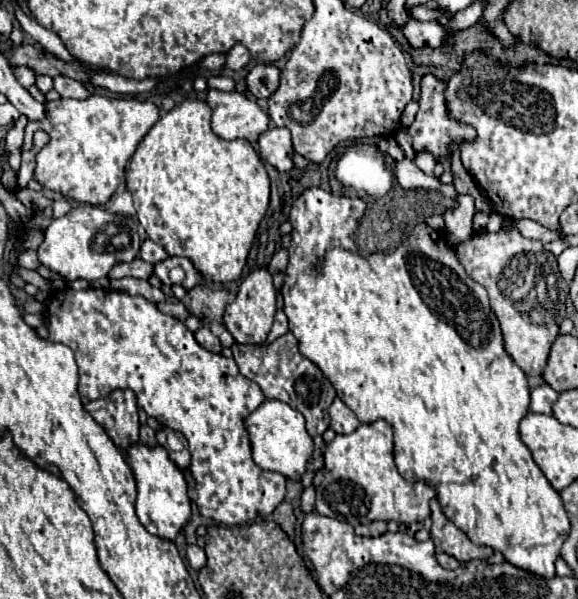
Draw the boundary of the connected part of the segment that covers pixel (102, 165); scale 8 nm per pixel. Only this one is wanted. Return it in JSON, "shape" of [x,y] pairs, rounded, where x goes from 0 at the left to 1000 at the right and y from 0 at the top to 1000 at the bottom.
{"shape":[[[156,160],[152,167],[104,164],[80,170],[80,180],[80,200],[48,204],[38,244],[38,250],[55,250],[62,217],[76,217],[87,227],[62,257],[59,297],[87,317],[163,344],[187,337],[197,324],[239,237],[277,194],[273,180],[256,169],[194,167],[183,160]]]}

